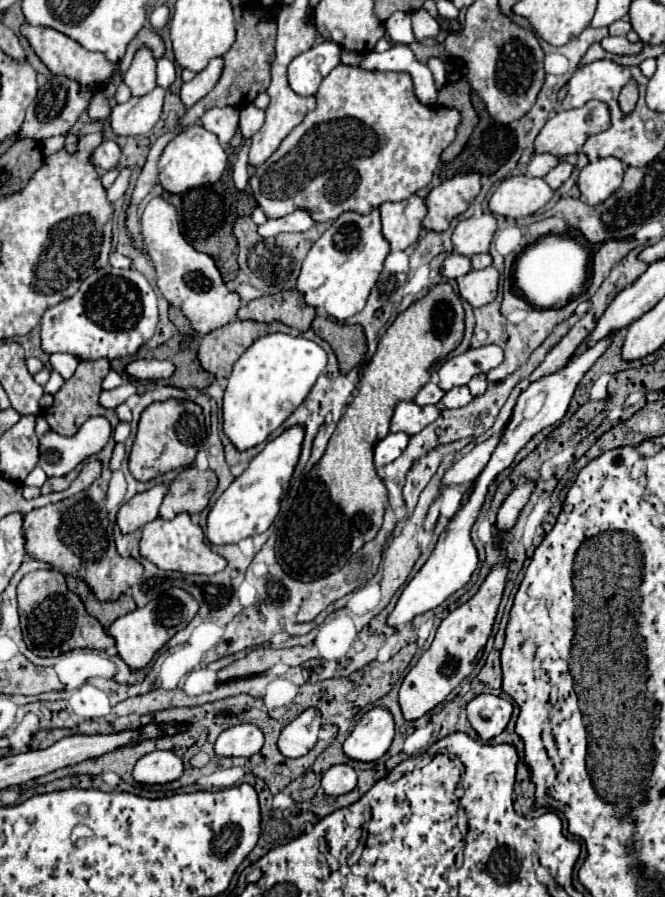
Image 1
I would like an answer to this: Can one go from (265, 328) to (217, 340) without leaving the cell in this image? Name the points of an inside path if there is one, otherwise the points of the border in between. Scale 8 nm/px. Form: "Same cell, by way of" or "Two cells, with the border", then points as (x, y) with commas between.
Same cell, by way of (241, 334)

